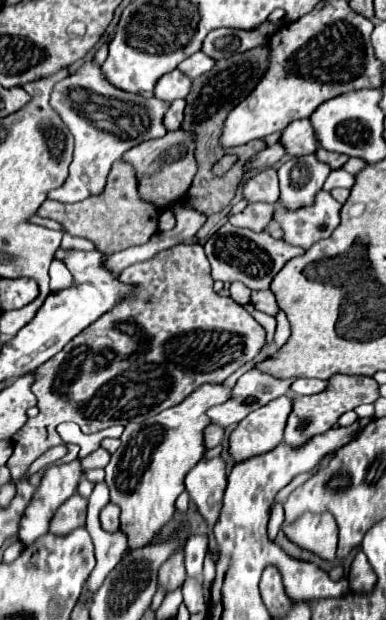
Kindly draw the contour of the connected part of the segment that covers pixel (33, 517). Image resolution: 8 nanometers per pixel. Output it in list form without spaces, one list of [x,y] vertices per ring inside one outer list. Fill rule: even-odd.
[[[79,460],[47,468],[39,494],[35,494],[35,498],[31,500],[31,506],[25,510],[19,526],[19,538],[25,546],[33,544],[35,540],[39,540],[49,532],[49,524],[55,510],[71,494],[75,494],[81,476],[83,470]]]

